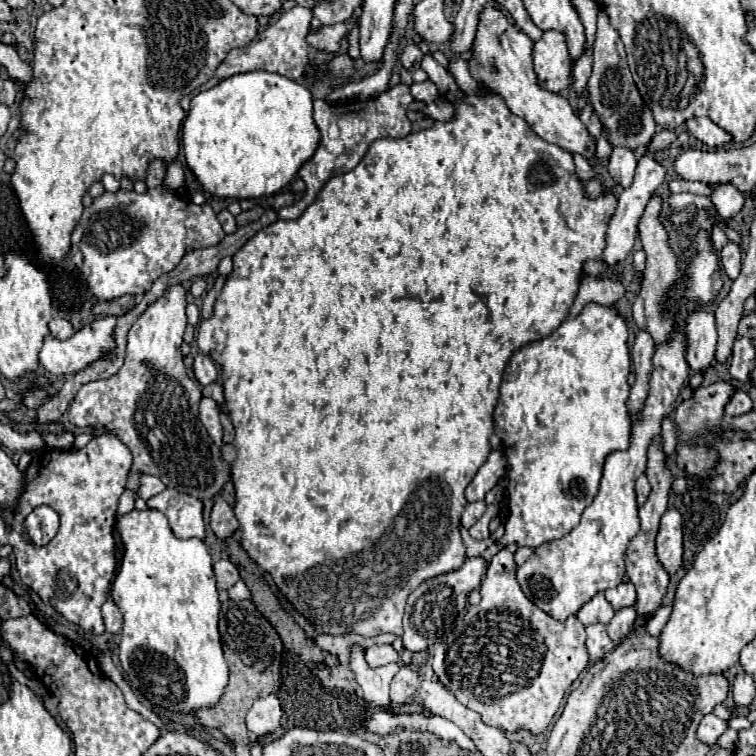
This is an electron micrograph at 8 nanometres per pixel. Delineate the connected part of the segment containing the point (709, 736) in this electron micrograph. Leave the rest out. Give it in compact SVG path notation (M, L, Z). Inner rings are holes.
M709 713L709 715L703 717L703 721L701 721L699 729L697 729L697 739L703 741L705 745L713 747L713 745L717 745L717 739L725 731L727 731L727 723L721 721L721 719L717 719L713 713Z

